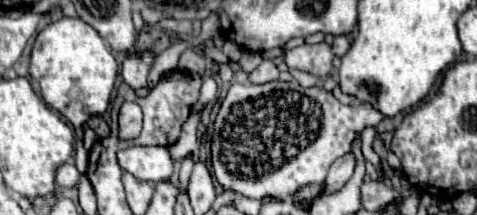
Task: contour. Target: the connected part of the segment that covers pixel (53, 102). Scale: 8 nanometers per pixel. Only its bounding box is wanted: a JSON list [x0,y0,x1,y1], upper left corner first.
[29,17,117,174]

